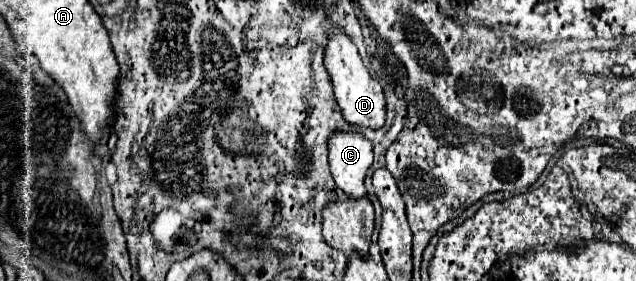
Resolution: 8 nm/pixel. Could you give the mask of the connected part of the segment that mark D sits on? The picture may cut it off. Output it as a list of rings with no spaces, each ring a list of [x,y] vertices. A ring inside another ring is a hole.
[[[329,32],[329,44],[327,44],[327,52],[325,52],[325,66],[331,74],[333,80],[333,90],[335,90],[335,100],[341,106],[343,118],[357,128],[381,128],[385,124],[387,118],[387,110],[385,110],[385,94],[383,88],[377,80],[373,80],[369,76],[369,72],[365,70],[355,44],[341,32]]]

